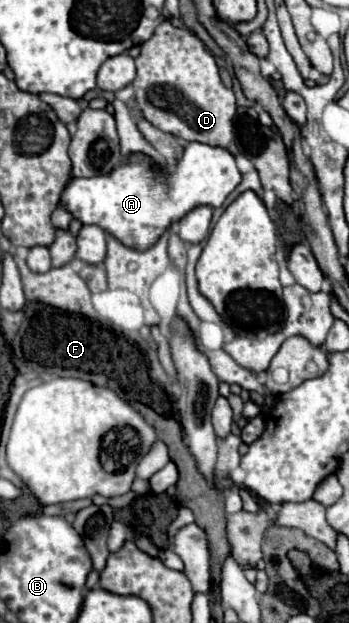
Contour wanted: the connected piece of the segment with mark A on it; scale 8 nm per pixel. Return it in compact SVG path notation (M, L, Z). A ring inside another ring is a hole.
M185 143L181 159L173 163L173 167L159 169L147 155L131 153L105 175L71 177L59 195L59 203L71 213L73 219L79 219L81 225L99 225L105 233L113 235L123 245L137 251L145 251L153 247L159 241L159 237L173 223L185 217L191 209L199 205L221 207L227 195L239 185L239 181L241 181L241 173L237 171L235 157L229 151L223 151L221 147L207 147L203 143Z

